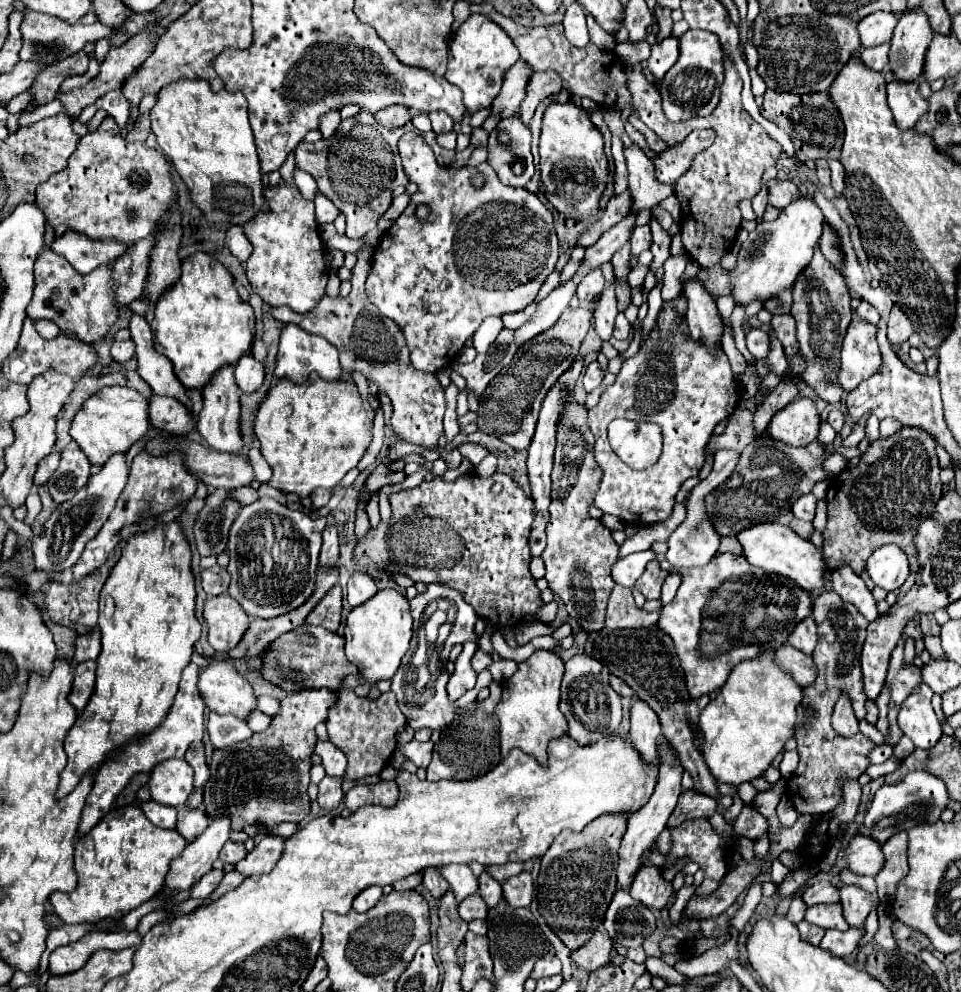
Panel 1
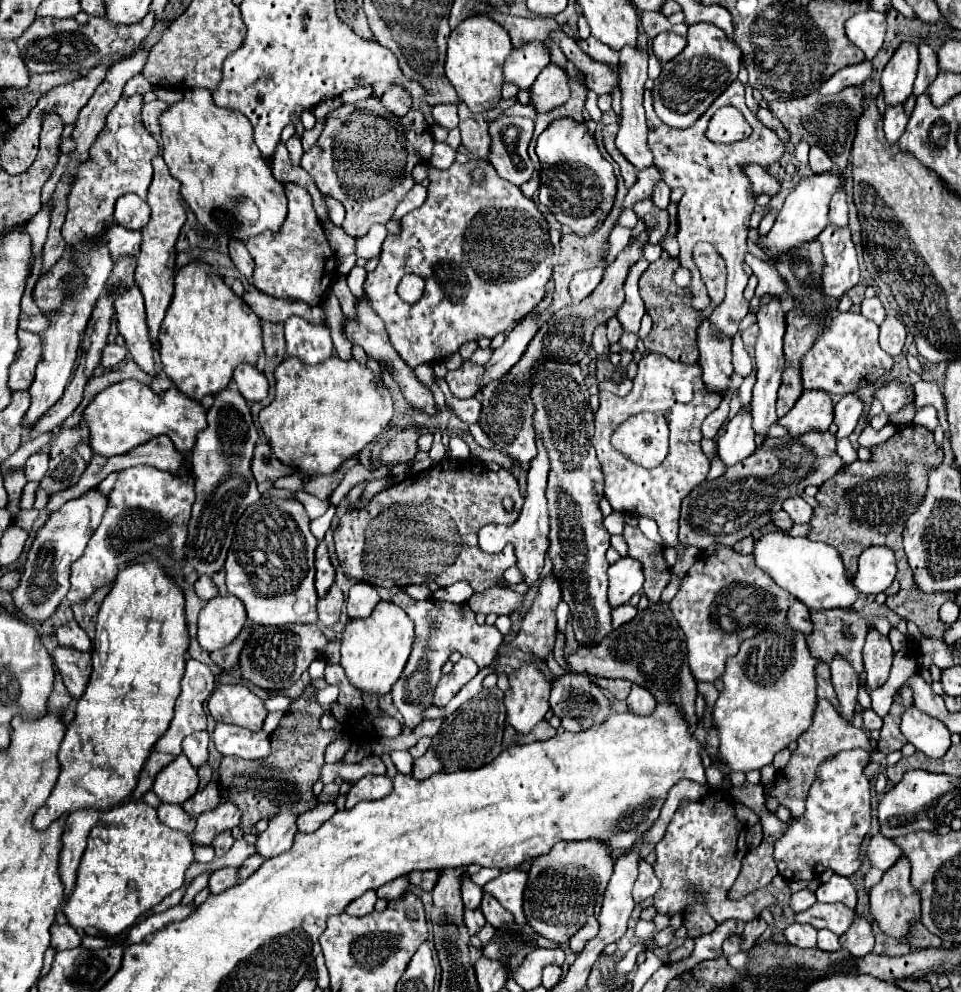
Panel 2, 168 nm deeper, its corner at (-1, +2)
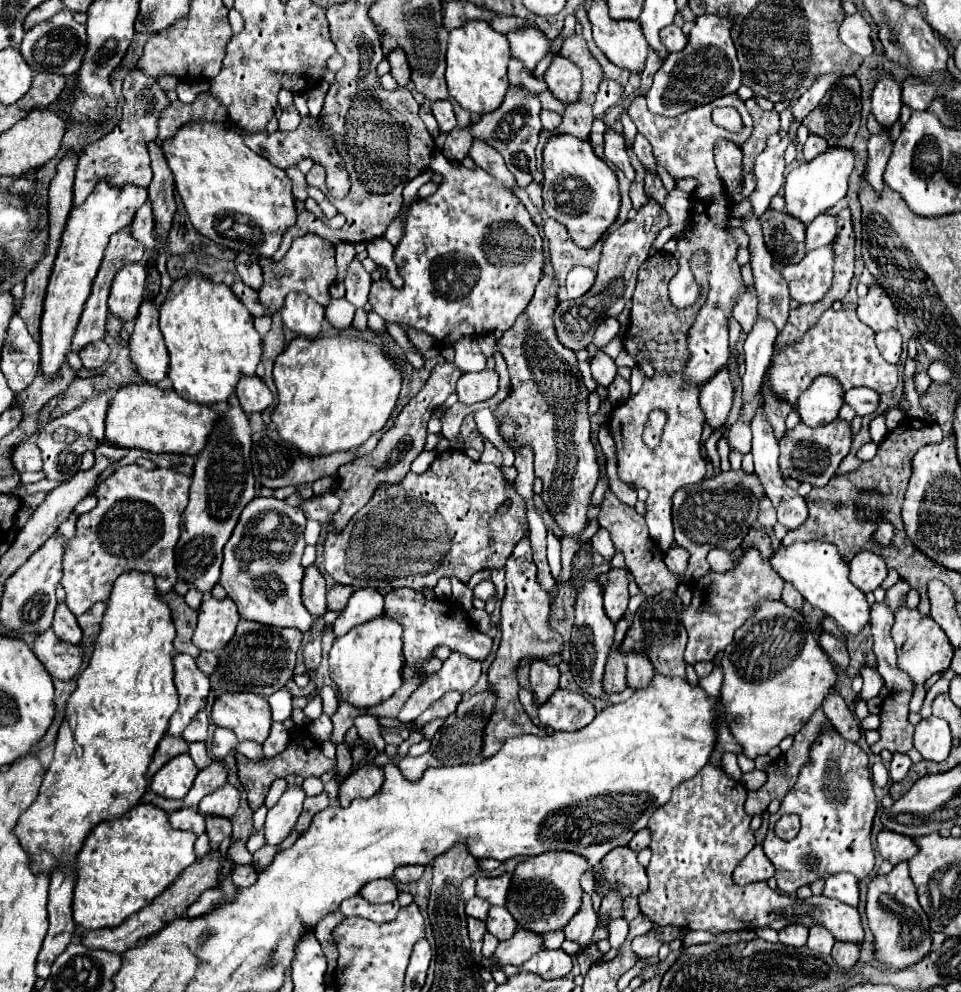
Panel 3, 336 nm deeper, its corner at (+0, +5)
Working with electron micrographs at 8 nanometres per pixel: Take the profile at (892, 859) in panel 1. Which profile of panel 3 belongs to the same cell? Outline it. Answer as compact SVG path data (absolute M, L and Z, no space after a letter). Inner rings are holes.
M899 862L889 874L875 876L867 888L867 920L875 936L877 960L889 968L905 968L919 962L931 950L929 920L917 900L917 888L909 876L907 862Z

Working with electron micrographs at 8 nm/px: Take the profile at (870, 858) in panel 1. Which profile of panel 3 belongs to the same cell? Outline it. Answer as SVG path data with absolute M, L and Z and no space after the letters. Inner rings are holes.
M881 830L877 834L877 850L879 850L883 860L887 860L887 862L891 862L895 866L901 860L913 858L919 848L915 846L913 838L909 838L909 836L895 834L891 830Z

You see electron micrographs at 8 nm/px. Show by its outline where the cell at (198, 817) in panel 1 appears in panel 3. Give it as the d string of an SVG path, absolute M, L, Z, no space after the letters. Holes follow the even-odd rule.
M211 762L209 768L201 770L189 790L189 794L183 798L183 806L195 808L201 798L205 798L207 794L215 792L217 788L221 788L227 782L227 768L223 766L223 762Z

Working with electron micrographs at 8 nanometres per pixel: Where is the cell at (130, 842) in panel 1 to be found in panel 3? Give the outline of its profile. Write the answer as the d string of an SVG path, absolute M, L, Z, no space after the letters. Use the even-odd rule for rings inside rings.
M137 804L127 814L97 824L77 854L75 924L87 932L123 924L131 914L149 906L157 894L197 860L193 844L195 834L171 828L167 812L153 804Z

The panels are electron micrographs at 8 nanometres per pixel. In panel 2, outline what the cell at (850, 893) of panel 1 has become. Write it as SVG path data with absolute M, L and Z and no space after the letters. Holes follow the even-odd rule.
M858 915L858 919L856 919L854 925L846 931L846 935L840 937L840 945L842 945L842 949L846 949L850 955L856 955L856 957L868 955L868 953L872 951L872 947L874 947L872 925Z

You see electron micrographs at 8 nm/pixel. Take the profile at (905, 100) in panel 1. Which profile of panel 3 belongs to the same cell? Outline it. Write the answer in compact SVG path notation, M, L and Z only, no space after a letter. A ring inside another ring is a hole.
M883 128L883 132L879 134L873 134L869 138L869 162L867 162L867 170L865 170L865 176L869 180L869 184L881 192L883 190L883 172L885 172L885 166L887 166L887 160L889 160L889 152L893 148L893 140L889 136L889 130Z

